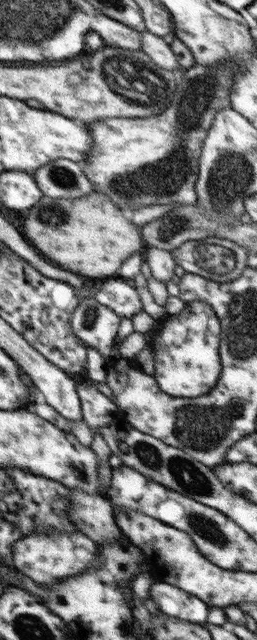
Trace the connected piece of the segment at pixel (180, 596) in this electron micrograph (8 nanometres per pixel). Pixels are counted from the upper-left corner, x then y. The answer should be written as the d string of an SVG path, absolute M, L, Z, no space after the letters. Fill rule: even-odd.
M154 581L149 598L155 601L165 616L175 617L175 620L195 624L207 621L210 606L204 600L195 598L172 584Z

